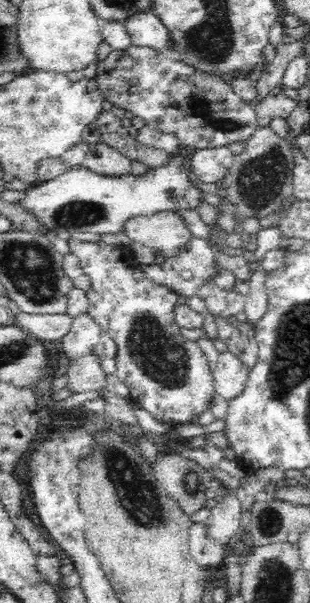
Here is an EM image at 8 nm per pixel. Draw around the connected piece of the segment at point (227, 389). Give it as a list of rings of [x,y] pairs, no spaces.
[[[231,351],[219,354],[213,382],[220,398],[227,401],[236,398],[244,390],[248,377],[248,368]]]

